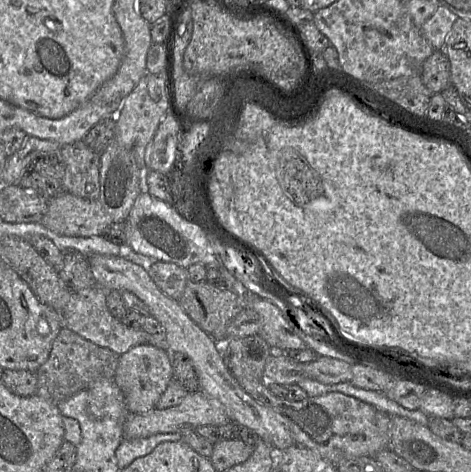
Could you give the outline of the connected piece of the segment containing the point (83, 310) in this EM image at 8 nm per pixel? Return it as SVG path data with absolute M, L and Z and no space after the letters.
M97 285L73 293L62 312L64 327L96 345L109 348L118 355L124 354L134 346L148 343L149 333L143 329L126 326L110 313L106 304L106 296L106 291Z

